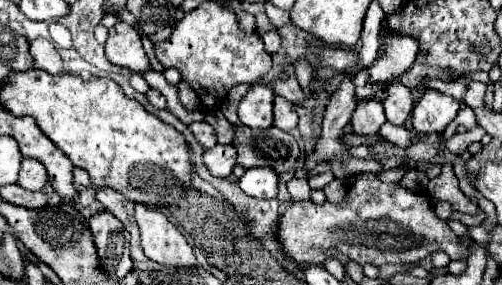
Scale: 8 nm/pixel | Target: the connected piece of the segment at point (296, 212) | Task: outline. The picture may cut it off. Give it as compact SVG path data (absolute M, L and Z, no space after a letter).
M374 172L356 174L342 202L324 202L322 206L312 202L294 202L280 218L278 238L280 244L288 242L296 234L296 248L284 248L284 252L302 262L322 264L326 258L336 256L342 264L356 260L362 264L414 264L420 258L444 250L452 260L468 258L472 238L460 240L450 226L440 220L432 208L432 200L426 192L408 190L402 184L386 184Z

